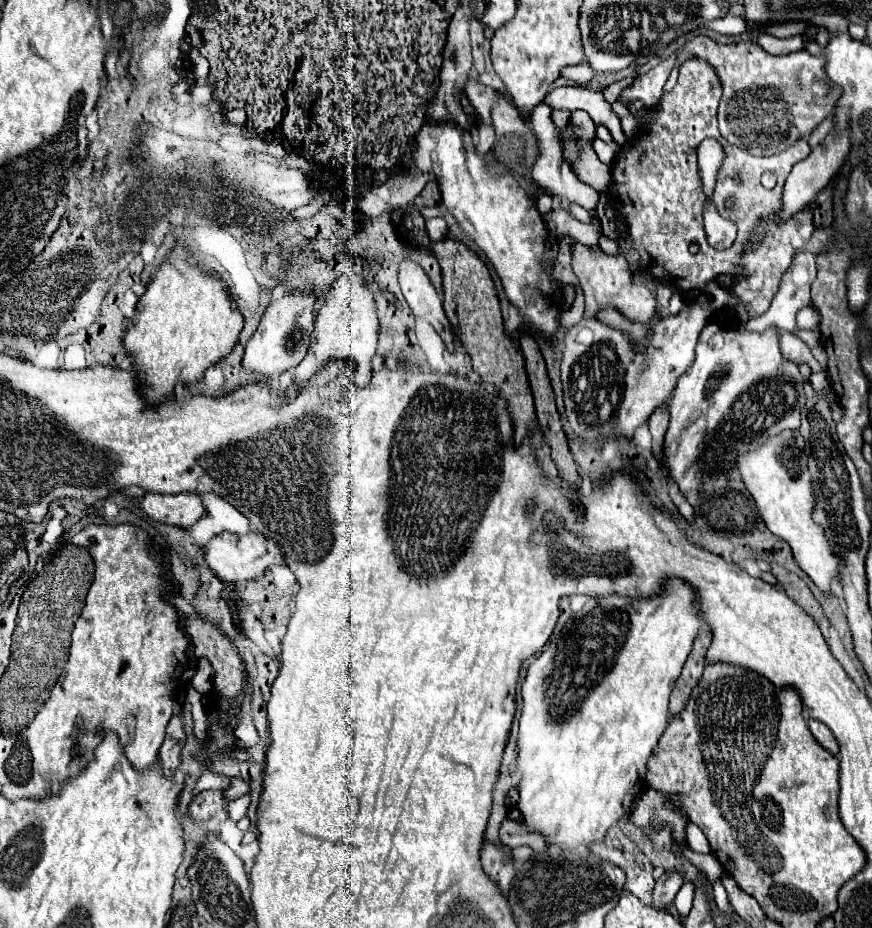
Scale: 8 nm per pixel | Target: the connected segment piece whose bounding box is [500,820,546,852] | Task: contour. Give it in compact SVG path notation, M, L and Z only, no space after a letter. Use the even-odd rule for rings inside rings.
M506 820L502 824L502 828L500 828L500 844L510 844L510 848L528 844L536 852L540 852L546 846L546 842L544 842L542 836L526 830L522 826L522 822L516 822L516 820Z

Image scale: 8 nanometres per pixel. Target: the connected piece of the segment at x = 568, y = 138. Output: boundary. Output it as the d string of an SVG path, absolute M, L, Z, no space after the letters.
M576 110L572 112L570 126L562 130L564 146L568 148L566 160L572 164L574 172L580 180L592 188L604 192L610 186L610 168L602 164L592 148L592 138L596 136L596 128L588 112Z

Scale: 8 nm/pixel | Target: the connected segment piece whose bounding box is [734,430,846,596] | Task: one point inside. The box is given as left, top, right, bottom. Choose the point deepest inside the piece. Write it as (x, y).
(776, 474)

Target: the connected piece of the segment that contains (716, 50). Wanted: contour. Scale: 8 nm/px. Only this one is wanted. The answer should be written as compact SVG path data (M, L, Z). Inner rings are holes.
M694 36L682 50L706 58L718 72L724 94L718 108L718 122L722 136L746 148L748 144L760 148L790 146L798 136L812 132L842 96L842 88L832 84L826 76L824 56L812 56L806 50L772 56L752 40L736 40L730 44L714 42L708 36ZM772 130L772 134L768 134Z

